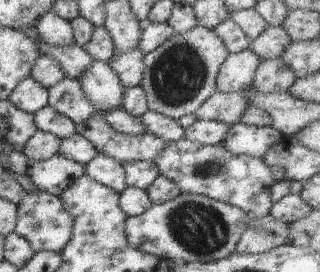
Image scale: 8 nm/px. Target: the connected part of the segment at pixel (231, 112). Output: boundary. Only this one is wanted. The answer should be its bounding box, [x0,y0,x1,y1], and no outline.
[194,91,251,126]

